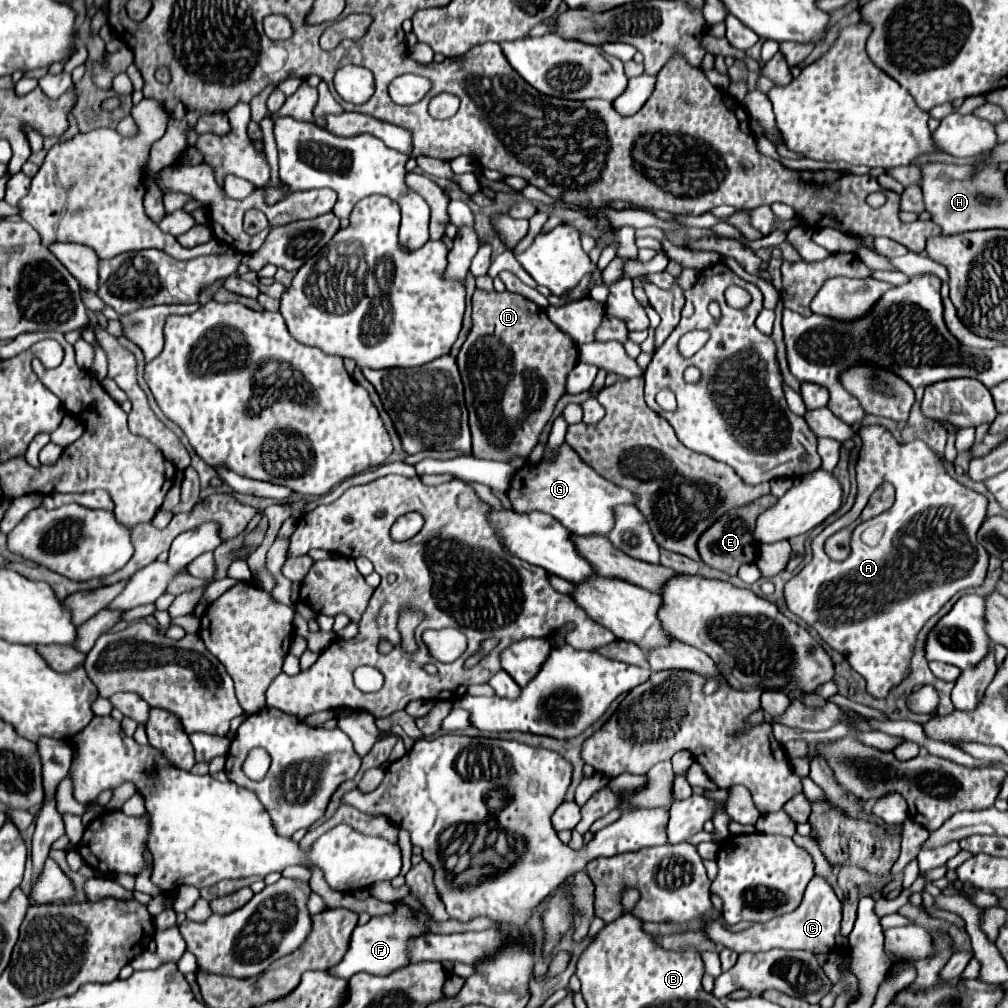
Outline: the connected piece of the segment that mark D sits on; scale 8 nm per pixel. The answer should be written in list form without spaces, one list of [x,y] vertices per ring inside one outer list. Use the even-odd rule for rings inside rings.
[[[477,288],[475,294],[473,294],[473,328],[471,328],[471,332],[469,332],[465,344],[461,346],[461,352],[457,356],[457,366],[459,366],[459,372],[461,372],[463,384],[465,384],[465,400],[467,400],[467,410],[469,410],[471,436],[473,436],[473,456],[477,456],[477,458],[493,458],[493,460],[501,460],[501,462],[507,462],[515,454],[527,458],[529,452],[533,450],[533,446],[539,442],[539,434],[541,434],[543,426],[547,424],[547,420],[551,418],[557,400],[565,394],[565,378],[573,370],[573,366],[577,364],[577,356],[579,356],[577,354],[577,344],[565,332],[561,332],[557,326],[553,326],[553,322],[547,318],[543,308],[539,308],[531,300],[525,300],[519,294],[485,292],[485,290]]]

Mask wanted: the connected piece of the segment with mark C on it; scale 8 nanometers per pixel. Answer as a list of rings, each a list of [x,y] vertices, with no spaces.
[[[813,876],[813,880],[809,882],[807,890],[805,890],[805,898],[801,902],[801,906],[797,910],[793,910],[791,914],[783,914],[779,918],[773,918],[769,922],[763,924],[753,924],[747,930],[741,932],[731,932],[721,928],[719,922],[707,918],[705,926],[703,926],[703,934],[705,938],[723,944],[729,950],[735,950],[737,954],[743,952],[767,952],[773,948],[785,948],[785,950],[807,950],[807,952],[827,952],[835,948],[835,934],[839,932],[839,924],[841,924],[841,902],[833,892],[833,886],[823,878],[823,876]]]

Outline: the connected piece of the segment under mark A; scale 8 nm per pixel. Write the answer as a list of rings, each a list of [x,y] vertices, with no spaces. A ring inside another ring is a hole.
[[[879,424],[861,426],[859,438],[861,438],[861,456],[855,466],[857,470],[855,504],[847,514],[837,518],[817,538],[813,538],[811,544],[813,560],[785,584],[785,600],[787,600],[787,608],[795,616],[807,622],[813,630],[817,630],[817,634],[833,650],[843,654],[845,660],[853,666],[853,670],[867,680],[869,694],[885,698],[893,686],[897,686],[901,680],[907,678],[915,636],[921,630],[921,626],[933,614],[937,614],[939,608],[953,594],[983,584],[987,574],[989,554],[977,542],[975,534],[983,524],[987,512],[987,498],[953,480],[943,470],[941,462],[935,458],[931,448],[921,440],[901,444],[893,438],[893,434],[887,428]],[[883,482],[895,486],[897,490],[895,504],[883,514],[879,514],[877,518],[861,522],[853,530],[851,556],[847,560],[843,562],[831,560],[823,550],[825,538],[829,538],[843,526],[855,522],[859,518],[859,508],[867,504],[869,494],[873,494],[873,490]]]

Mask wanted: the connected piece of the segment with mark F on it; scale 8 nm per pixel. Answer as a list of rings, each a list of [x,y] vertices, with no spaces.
[[[393,902],[395,912],[391,914],[383,914],[383,916],[373,916],[365,926],[357,926],[353,930],[351,936],[351,944],[349,950],[345,954],[345,958],[331,968],[331,974],[349,980],[353,974],[357,972],[369,972],[369,974],[377,974],[377,976],[387,976],[403,966],[409,964],[409,946],[415,938],[421,938],[425,934],[429,934],[429,922],[433,920],[429,914],[425,914],[423,910],[413,910],[407,904],[401,902]]]

